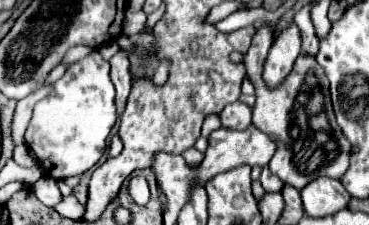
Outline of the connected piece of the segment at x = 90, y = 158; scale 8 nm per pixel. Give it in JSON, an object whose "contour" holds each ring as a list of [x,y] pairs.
{"contour":[[[92,51],[86,59],[68,67],[54,83],[52,93],[34,105],[30,125],[26,129],[26,145],[36,153],[40,167],[56,181],[82,175],[92,169],[104,149],[106,139],[116,123],[114,85],[110,81],[110,65]]]}

